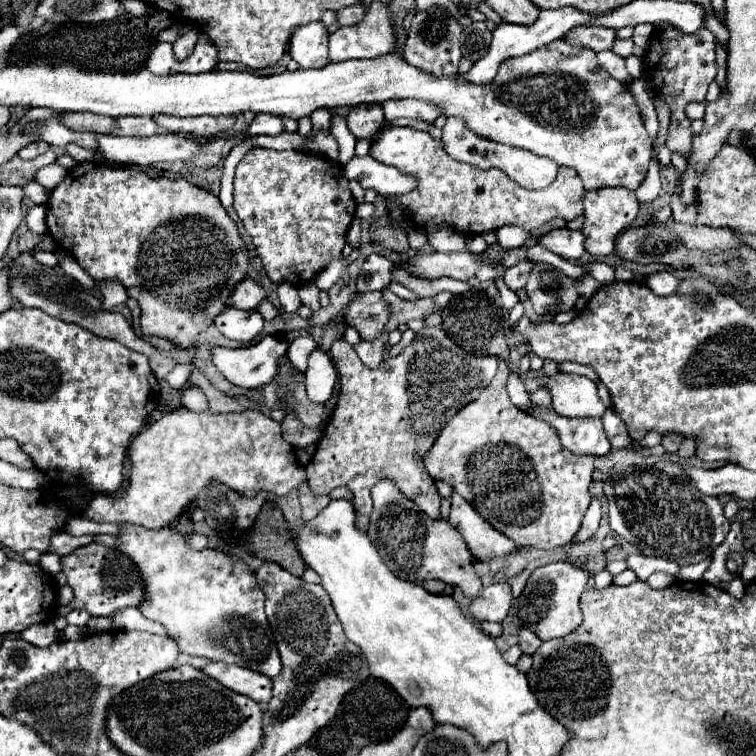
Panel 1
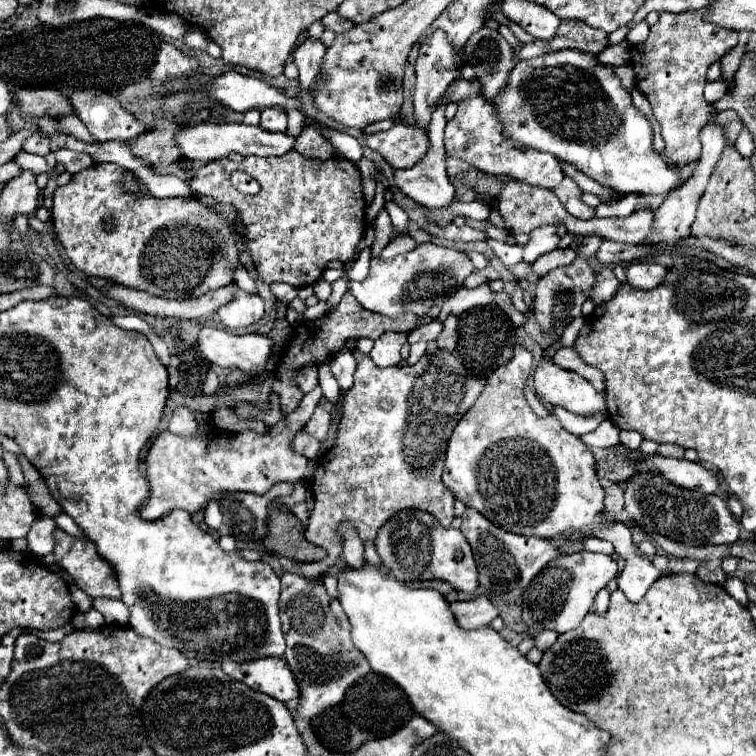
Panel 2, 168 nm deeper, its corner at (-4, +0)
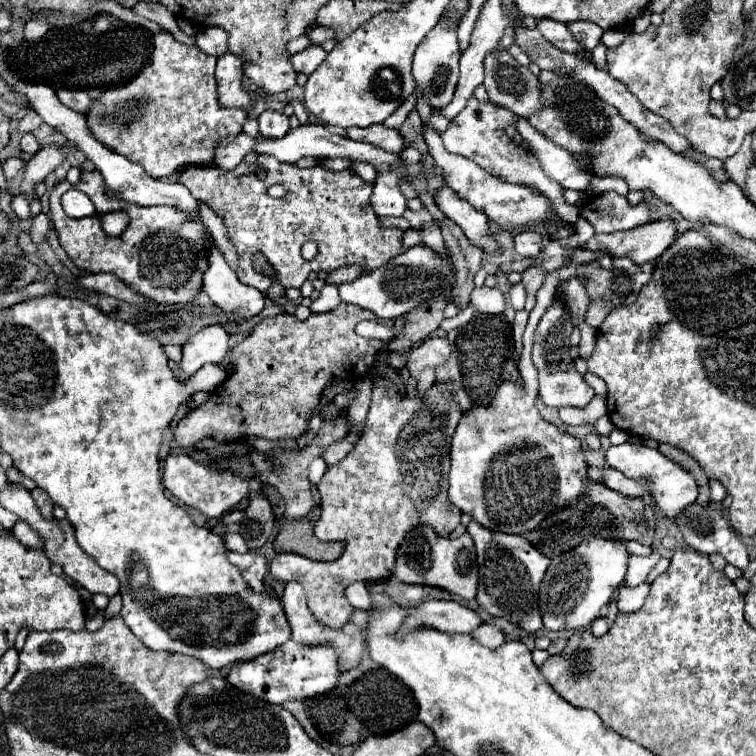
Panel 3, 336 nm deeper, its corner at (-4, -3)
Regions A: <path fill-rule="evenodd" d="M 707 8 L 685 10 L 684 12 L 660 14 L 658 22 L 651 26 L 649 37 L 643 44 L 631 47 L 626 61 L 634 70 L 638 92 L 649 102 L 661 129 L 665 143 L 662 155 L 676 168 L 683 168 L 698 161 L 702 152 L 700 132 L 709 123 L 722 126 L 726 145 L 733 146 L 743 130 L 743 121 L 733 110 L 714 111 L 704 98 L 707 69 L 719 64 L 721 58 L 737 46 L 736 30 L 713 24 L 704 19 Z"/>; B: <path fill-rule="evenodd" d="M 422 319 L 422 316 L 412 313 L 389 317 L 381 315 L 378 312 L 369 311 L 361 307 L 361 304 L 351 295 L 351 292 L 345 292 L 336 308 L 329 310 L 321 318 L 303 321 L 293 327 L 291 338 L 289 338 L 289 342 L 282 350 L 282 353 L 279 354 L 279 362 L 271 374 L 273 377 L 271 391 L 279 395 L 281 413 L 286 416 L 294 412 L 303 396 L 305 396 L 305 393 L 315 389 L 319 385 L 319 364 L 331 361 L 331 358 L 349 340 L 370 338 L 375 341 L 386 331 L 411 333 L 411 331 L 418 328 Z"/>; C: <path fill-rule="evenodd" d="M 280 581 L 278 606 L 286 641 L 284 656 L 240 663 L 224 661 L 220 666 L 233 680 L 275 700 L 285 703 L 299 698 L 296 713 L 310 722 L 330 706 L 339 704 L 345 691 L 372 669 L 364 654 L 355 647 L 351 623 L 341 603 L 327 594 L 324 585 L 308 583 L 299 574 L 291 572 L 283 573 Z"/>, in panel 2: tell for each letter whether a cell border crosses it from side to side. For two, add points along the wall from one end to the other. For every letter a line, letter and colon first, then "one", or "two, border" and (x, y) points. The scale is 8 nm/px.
A: one
B: two, border (317, 366), (305, 365), (296, 374), (296, 383), (304, 393)
C: two, border (284, 656), (295, 676), (300, 698)

